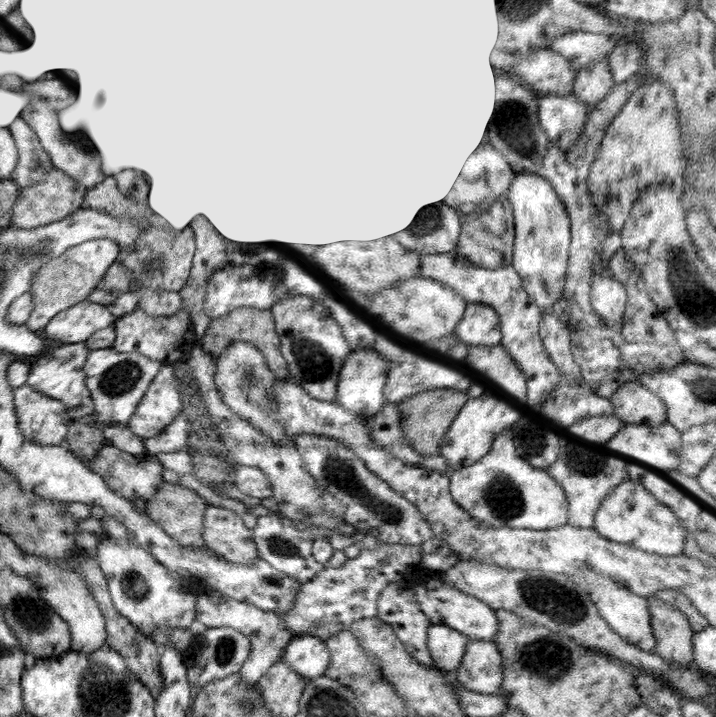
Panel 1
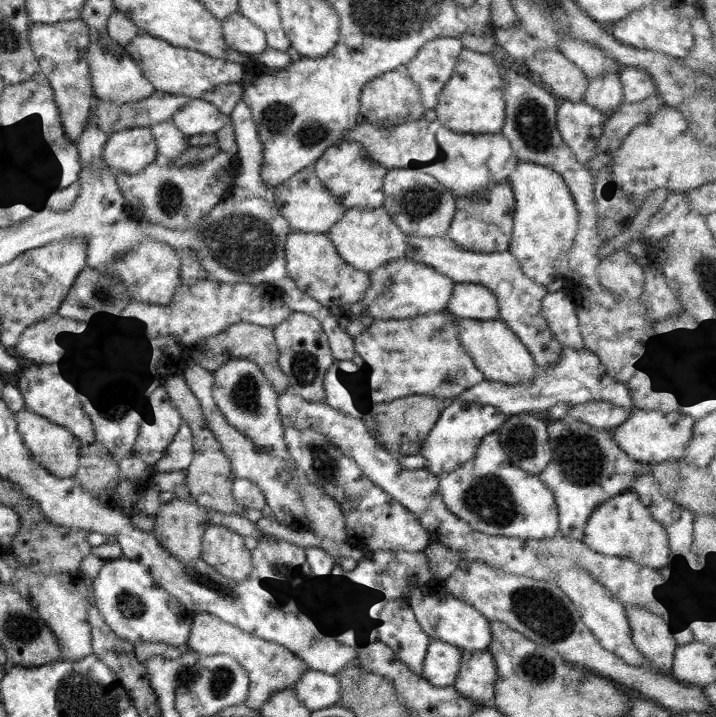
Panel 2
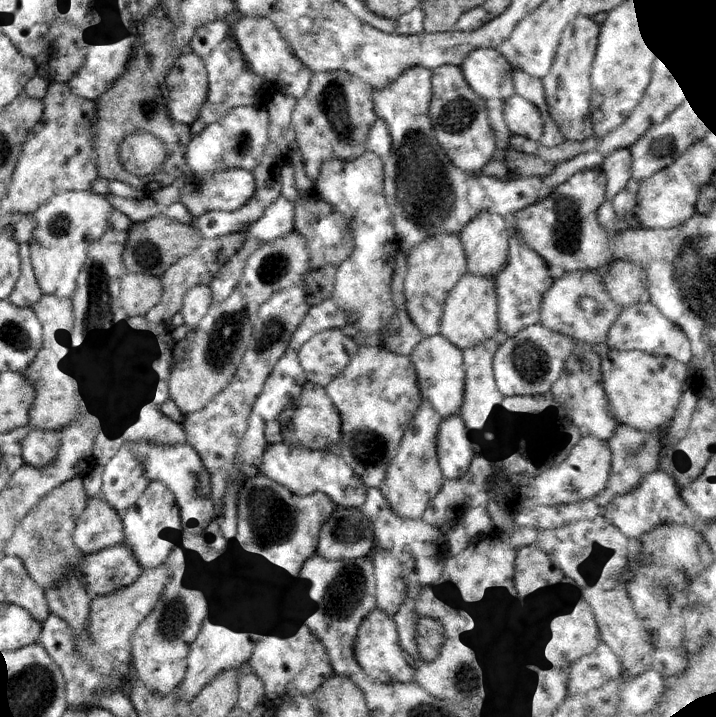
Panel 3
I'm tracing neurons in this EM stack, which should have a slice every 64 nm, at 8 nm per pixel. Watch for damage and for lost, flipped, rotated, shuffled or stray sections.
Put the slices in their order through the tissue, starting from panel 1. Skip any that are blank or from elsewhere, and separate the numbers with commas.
1, 2, 3

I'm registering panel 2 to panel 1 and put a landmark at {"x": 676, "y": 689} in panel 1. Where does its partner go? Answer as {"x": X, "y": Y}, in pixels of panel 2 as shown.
{"x": 658, "y": 702}

